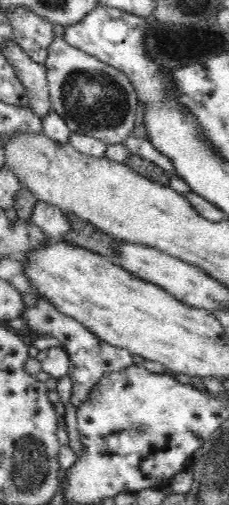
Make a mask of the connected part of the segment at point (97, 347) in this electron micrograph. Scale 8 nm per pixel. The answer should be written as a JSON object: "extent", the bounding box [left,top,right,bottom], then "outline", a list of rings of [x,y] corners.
{"extent":[22,296,133,408],"outline":[[[39,296],[38,304],[33,309],[26,309],[24,315],[22,315],[28,322],[30,330],[36,331],[41,335],[48,335],[55,337],[63,344],[63,349],[68,352],[70,356],[70,379],[74,382],[71,397],[69,403],[76,408],[80,407],[88,397],[92,389],[110,373],[120,373],[120,371],[126,371],[127,367],[133,364],[133,356],[120,347],[113,347],[104,341],[101,341],[96,335],[93,335],[86,327],[83,327],[80,323],[74,319],[68,318],[66,315],[62,315],[60,311],[57,311],[52,304],[48,303],[46,298]]]}

